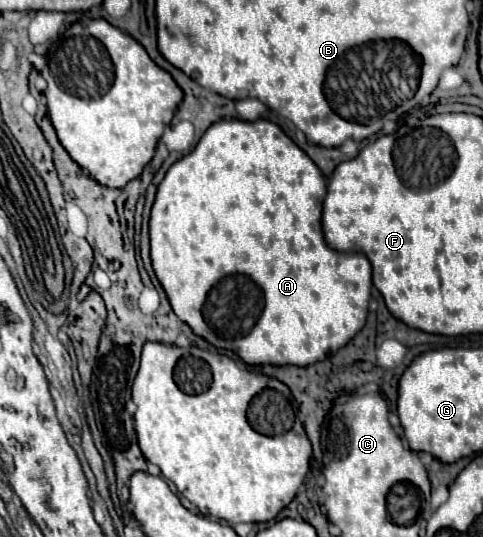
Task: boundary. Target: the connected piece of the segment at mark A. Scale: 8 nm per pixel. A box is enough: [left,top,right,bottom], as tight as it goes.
[149,118,373,366]

